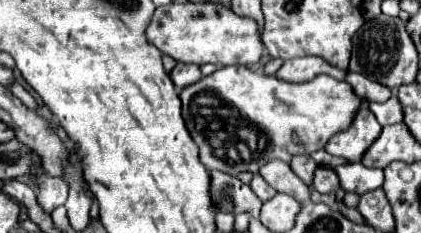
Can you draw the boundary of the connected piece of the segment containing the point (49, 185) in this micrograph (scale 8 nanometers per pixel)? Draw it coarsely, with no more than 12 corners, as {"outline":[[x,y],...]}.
{"outline":[[45,177],[37,201],[45,211],[63,205],[69,185]]}

